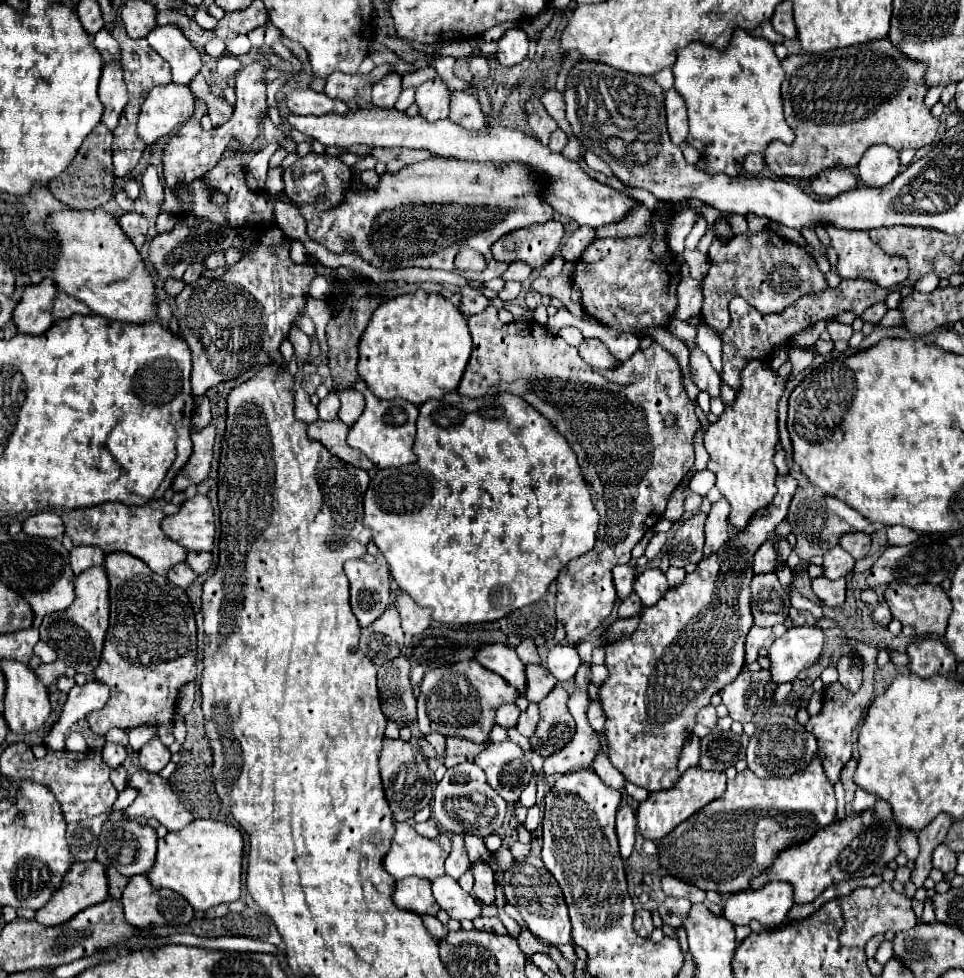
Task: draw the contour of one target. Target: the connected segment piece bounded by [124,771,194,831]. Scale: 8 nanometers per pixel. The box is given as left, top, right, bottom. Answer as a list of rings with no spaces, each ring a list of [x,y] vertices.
[[[136,771],[130,775],[130,787],[138,789],[138,797],[124,811],[126,819],[154,817],[168,831],[180,831],[194,821],[192,813],[180,803],[178,795],[170,787],[170,779],[146,771]]]

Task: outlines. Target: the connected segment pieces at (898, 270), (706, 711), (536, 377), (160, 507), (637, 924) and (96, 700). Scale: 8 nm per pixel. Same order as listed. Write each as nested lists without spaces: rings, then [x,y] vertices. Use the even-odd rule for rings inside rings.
[[[826,227],[828,237],[832,241],[832,247],[838,253],[838,275],[844,279],[870,279],[872,283],[876,283],[878,287],[884,289],[892,289],[900,283],[906,281],[908,277],[908,261],[904,257],[898,255],[888,255],[884,253],[876,243],[872,243],[872,239],[868,237],[866,231],[844,231],[844,229],[834,229],[834,227]]]
[[[706,705],[704,709],[700,709],[698,713],[698,723],[714,729],[716,727],[716,721],[718,721],[718,715],[716,715],[716,709],[712,705]]]
[[[490,305],[488,311],[484,311],[484,315],[472,315],[468,319],[468,327],[472,333],[474,347],[468,367],[456,391],[470,399],[496,395],[502,391],[524,397],[536,411],[540,411],[546,419],[550,419],[566,439],[570,433],[568,443],[578,455],[578,463],[582,467],[582,475],[590,489],[594,509],[600,513],[600,527],[594,549],[578,559],[572,559],[556,579],[558,583],[556,617],[564,621],[566,639],[574,645],[594,629],[600,629],[612,615],[612,609],[616,605],[612,569],[620,563],[630,561],[632,547],[652,527],[650,521],[662,517],[668,497],[680,485],[688,469],[694,465],[692,435],[700,427],[700,421],[696,419],[694,405],[682,387],[682,375],[676,359],[670,353],[666,353],[658,343],[652,343],[648,349],[640,351],[640,359],[636,357],[634,365],[620,365],[618,371],[596,371],[588,367],[584,359],[580,359],[576,347],[568,345],[562,337],[538,325],[534,319],[502,323],[498,319],[496,307]],[[666,415],[674,415],[678,419],[678,425],[666,427],[664,425]]]
[[[154,499],[146,505],[124,505],[124,503],[102,503],[88,509],[70,509],[62,513],[62,521],[66,525],[66,535],[72,539],[74,545],[96,545],[104,553],[124,551],[138,559],[142,559],[152,571],[158,575],[168,575],[168,569],[176,563],[184,563],[186,549],[162,533],[162,519],[174,515],[178,507],[164,499]]]
[[[636,911],[636,917],[634,917],[634,931],[640,935],[640,937],[648,937],[652,933],[654,925],[652,925],[652,917],[648,911]]]
[[[90,679],[88,683],[84,683],[82,687],[74,685],[68,693],[68,701],[64,705],[62,717],[58,719],[58,723],[52,727],[50,735],[46,737],[46,747],[52,751],[60,751],[64,749],[64,737],[68,733],[68,729],[72,727],[72,723],[88,717],[92,711],[98,711],[100,707],[104,707],[110,699],[110,691],[108,687],[104,687],[104,683],[96,683],[96,679]]]

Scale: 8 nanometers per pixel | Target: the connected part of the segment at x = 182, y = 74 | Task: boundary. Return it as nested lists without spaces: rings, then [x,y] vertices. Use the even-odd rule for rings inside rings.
[[[176,25],[156,27],[148,33],[146,39],[152,45],[152,49],[172,65],[174,83],[188,85],[190,79],[196,73],[200,73],[200,53]]]

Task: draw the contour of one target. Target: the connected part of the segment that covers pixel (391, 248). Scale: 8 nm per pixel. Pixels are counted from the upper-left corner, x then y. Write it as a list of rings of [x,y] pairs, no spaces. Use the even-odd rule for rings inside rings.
[[[428,159],[422,163],[414,163],[400,169],[398,185],[392,183],[390,175],[380,175],[380,183],[376,191],[368,191],[360,183],[357,189],[350,185],[346,189],[346,199],[342,205],[332,211],[318,211],[316,207],[304,205],[300,207],[302,217],[308,225],[310,239],[322,243],[328,251],[340,253],[342,241],[354,239],[358,255],[376,265],[380,269],[400,269],[400,267],[422,267],[422,269],[444,269],[454,271],[454,257],[460,247],[476,249],[486,259],[488,281],[502,275],[508,267],[506,263],[498,263],[492,259],[490,247],[502,235],[528,227],[532,223],[546,223],[554,217],[552,207],[548,203],[540,203],[540,195],[536,195],[536,179],[532,179],[532,171],[528,167],[520,167],[520,163],[510,163],[508,167],[484,167],[484,163],[468,163],[462,159]]]

